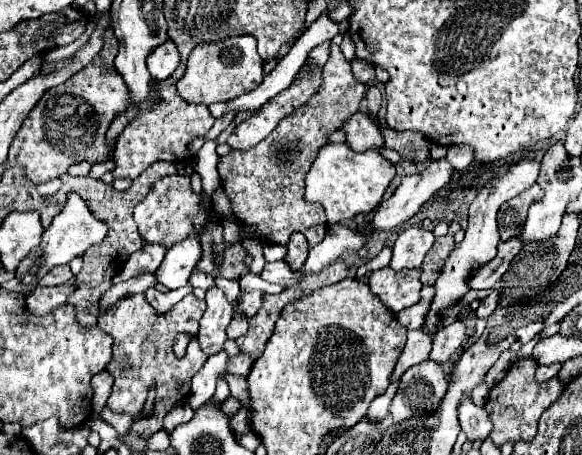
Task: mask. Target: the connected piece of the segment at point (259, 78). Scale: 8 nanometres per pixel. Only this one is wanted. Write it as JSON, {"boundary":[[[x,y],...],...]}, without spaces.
{"boundary":[[[253,36],[225,38],[215,44],[203,44],[193,48],[187,60],[187,70],[177,82],[179,96],[191,104],[227,102],[241,94],[255,90],[263,82],[263,62],[257,54],[257,40]]]}

